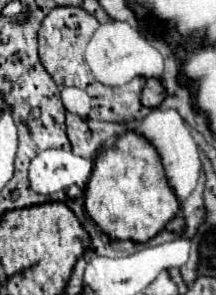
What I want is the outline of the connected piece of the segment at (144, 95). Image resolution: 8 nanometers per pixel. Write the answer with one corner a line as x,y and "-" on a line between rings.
147,79
145,81
145,87
141,91
141,105
153,109
153,107
159,107
163,99
165,99
165,89
163,89
161,81

